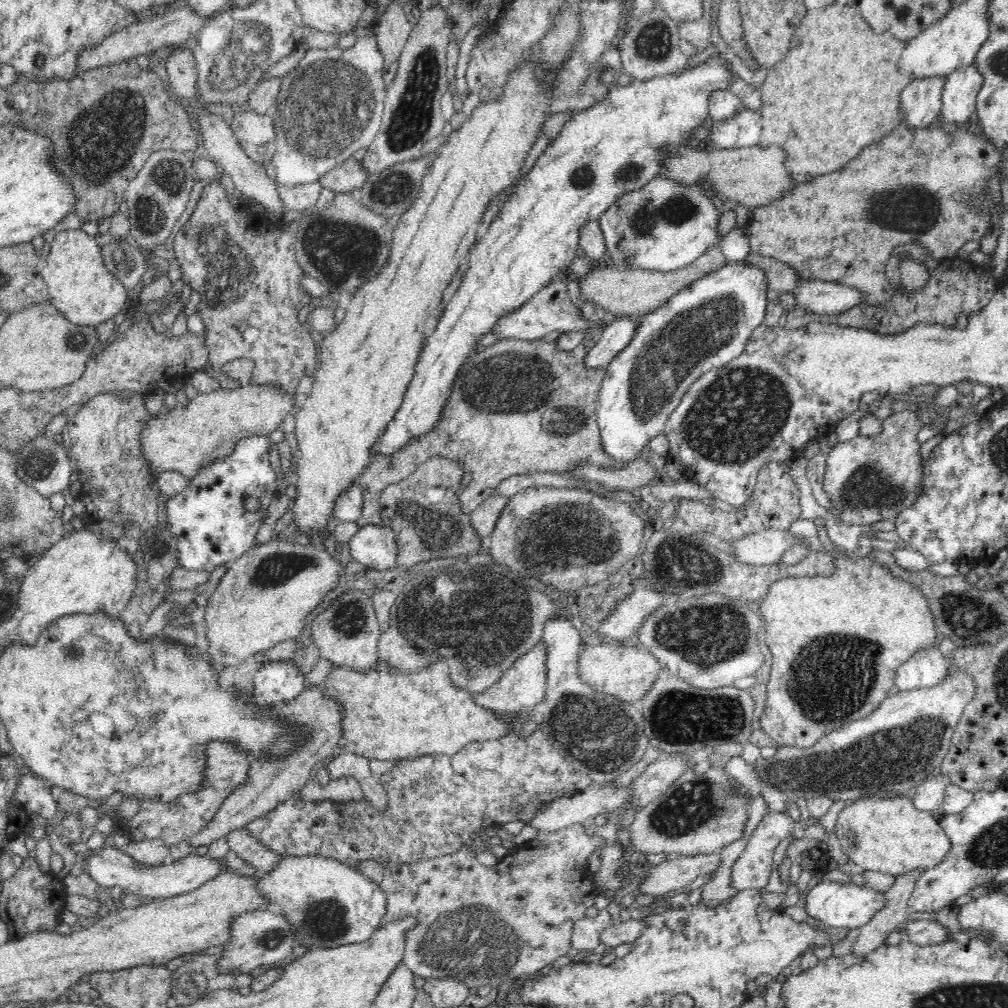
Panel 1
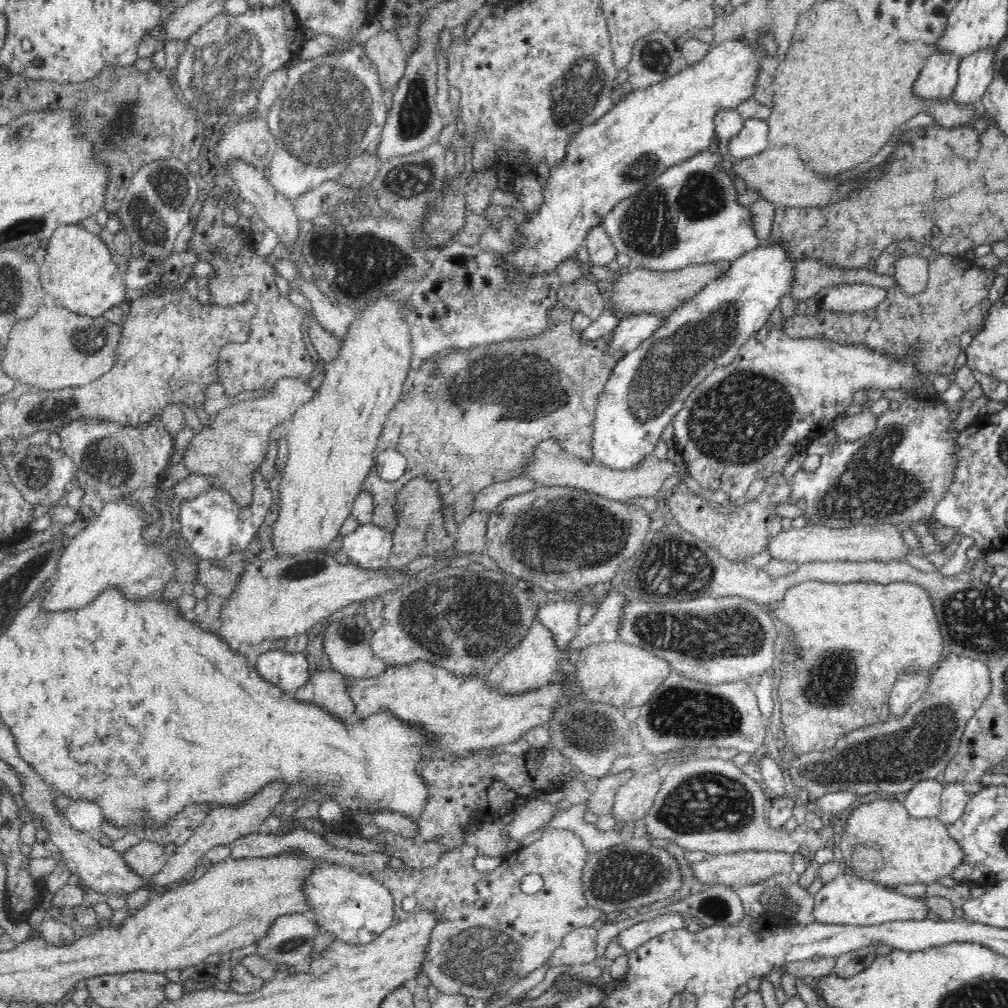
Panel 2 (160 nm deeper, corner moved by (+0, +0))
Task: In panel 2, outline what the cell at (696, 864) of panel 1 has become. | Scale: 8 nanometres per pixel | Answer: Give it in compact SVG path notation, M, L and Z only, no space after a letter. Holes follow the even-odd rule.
M743 851L738 854L734 852L709 860L695 861L691 863L691 868L704 885L717 883L725 883L732 887L738 883L752 885L767 879L783 879L792 871L792 856L793 853L782 851Z

